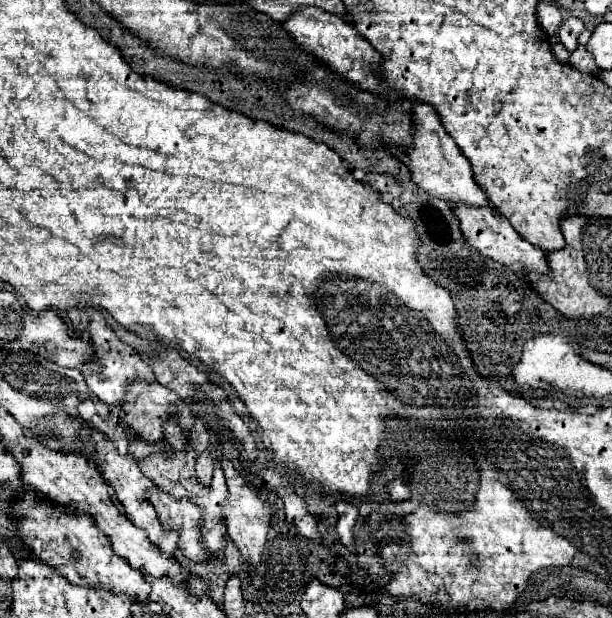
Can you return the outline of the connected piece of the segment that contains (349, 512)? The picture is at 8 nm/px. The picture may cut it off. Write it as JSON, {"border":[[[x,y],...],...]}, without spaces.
{"border":[[[342,501],[342,503],[336,503],[336,511],[338,511],[338,515],[340,515],[338,525],[336,525],[338,535],[340,535],[342,543],[348,545],[348,549],[352,549],[352,543],[354,543],[354,539],[352,539],[352,527],[354,527],[354,523],[356,523],[358,509],[356,509],[354,505]]]}

